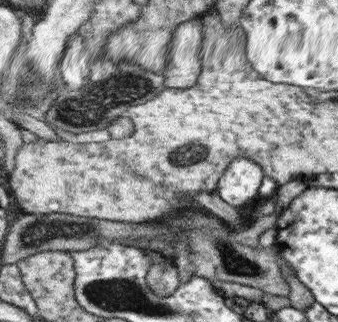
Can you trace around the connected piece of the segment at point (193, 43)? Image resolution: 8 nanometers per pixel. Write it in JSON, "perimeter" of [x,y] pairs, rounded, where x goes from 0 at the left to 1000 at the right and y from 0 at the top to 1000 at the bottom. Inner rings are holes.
{"perimeter":[[[592,56],[538,68],[515,87],[491,149],[491,211],[479,224],[485,267],[562,273],[592,227],[592,149],[601,146],[601,75]]]}

